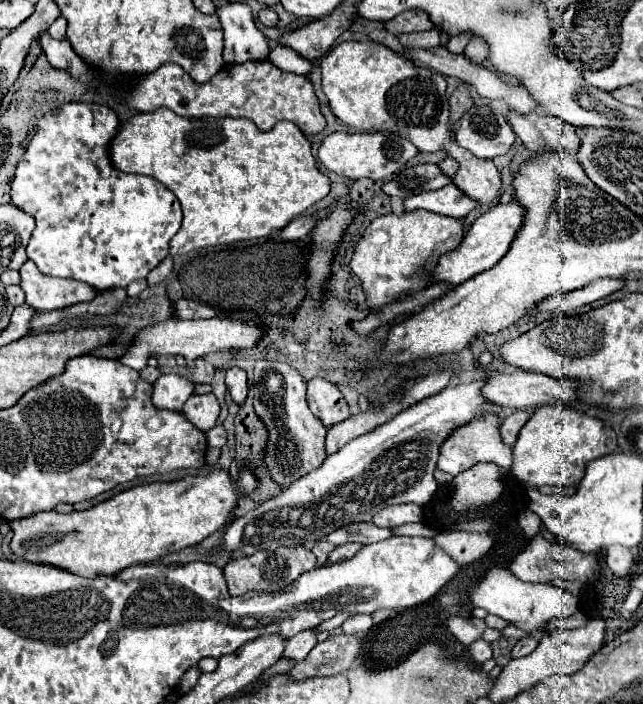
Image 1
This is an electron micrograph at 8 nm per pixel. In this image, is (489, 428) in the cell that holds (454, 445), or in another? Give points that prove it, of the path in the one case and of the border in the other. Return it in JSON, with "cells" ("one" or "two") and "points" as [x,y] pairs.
{"cells":"one","points":[[471,437]]}

